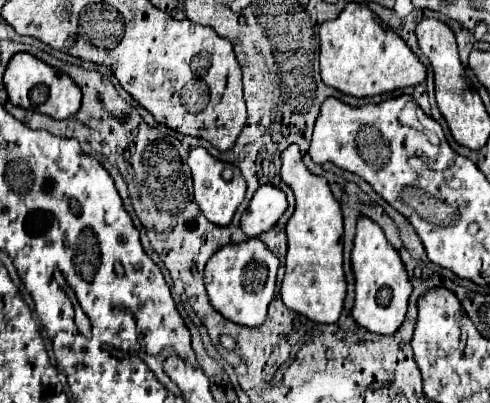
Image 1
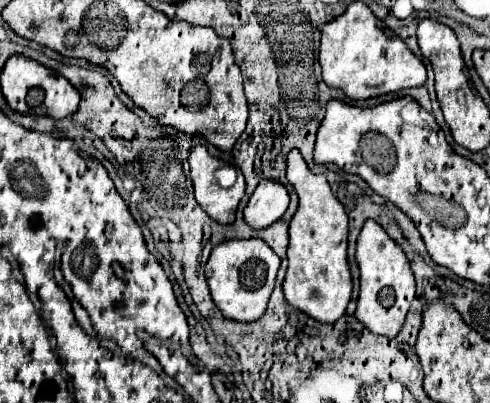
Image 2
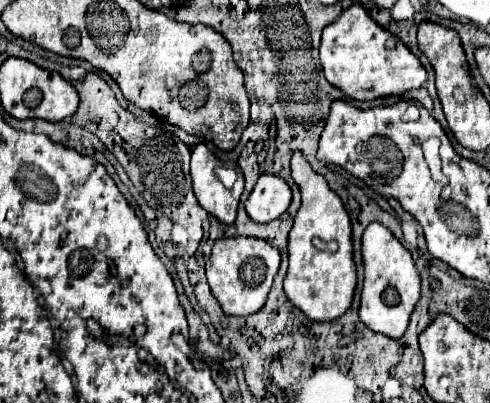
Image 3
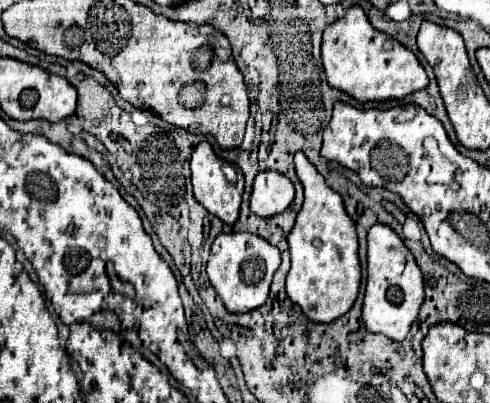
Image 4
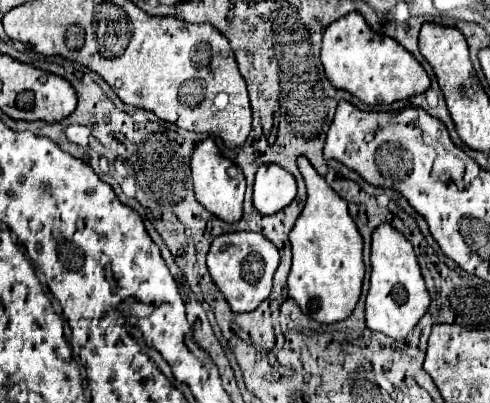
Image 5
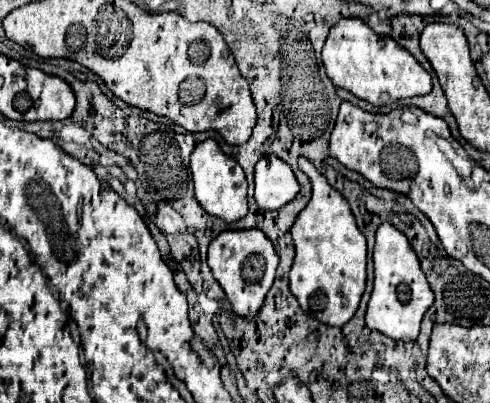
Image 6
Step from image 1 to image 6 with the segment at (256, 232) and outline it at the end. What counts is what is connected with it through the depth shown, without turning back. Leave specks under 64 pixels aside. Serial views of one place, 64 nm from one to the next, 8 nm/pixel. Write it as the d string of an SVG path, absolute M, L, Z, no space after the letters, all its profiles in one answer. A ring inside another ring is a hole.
M266 156L256 164L256 204L262 210L278 210L294 200L300 186L292 168L276 156Z

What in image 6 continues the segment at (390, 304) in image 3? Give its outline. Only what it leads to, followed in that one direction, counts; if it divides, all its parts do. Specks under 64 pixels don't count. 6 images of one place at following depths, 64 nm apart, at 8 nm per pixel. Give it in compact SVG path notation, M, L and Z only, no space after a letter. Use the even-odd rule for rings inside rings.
M384 222L376 230L372 260L374 260L374 288L368 300L366 326L394 340L416 340L420 332L420 320L434 302L434 294L426 282L424 272L420 270L416 252L412 250L408 238L400 230L396 230L390 222Z

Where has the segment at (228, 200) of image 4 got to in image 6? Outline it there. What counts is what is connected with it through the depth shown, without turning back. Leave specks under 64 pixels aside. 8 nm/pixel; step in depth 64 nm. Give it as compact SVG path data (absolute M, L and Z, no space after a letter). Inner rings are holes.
M208 138L200 142L194 152L192 152L192 182L196 188L196 200L200 206L212 214L218 216L224 222L238 222L240 218L246 216L248 212L248 202L246 202L246 176L240 168L240 164L232 158L228 158L216 144L216 140Z

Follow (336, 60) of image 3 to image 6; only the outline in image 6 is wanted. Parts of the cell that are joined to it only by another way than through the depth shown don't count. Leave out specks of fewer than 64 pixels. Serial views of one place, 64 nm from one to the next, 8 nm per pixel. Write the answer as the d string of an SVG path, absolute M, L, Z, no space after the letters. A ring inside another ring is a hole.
M342 18L332 26L322 48L322 62L334 86L346 88L374 106L386 106L400 98L422 96L432 90L432 78L420 62L392 38L378 36L360 18Z

